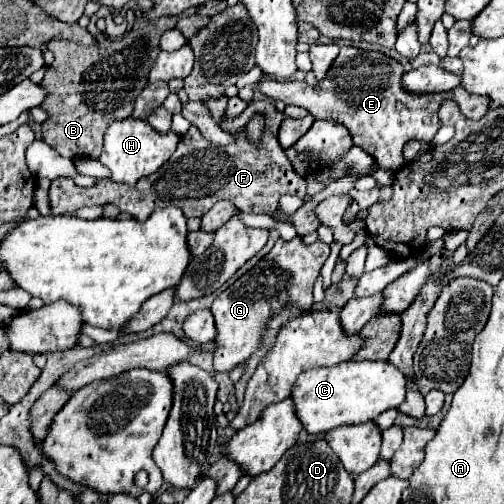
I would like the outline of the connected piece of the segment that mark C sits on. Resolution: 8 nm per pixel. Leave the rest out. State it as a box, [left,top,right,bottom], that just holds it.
[292,360,404,434]

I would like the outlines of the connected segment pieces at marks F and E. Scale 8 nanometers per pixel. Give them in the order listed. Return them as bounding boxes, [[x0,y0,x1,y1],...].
[[50,96,306,220],[258,46,488,172]]

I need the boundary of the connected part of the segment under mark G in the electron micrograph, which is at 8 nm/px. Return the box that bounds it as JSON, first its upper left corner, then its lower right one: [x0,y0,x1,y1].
[210,238,330,372]

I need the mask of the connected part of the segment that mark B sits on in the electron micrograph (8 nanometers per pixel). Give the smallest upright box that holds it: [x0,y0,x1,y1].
[42,4,178,158]

